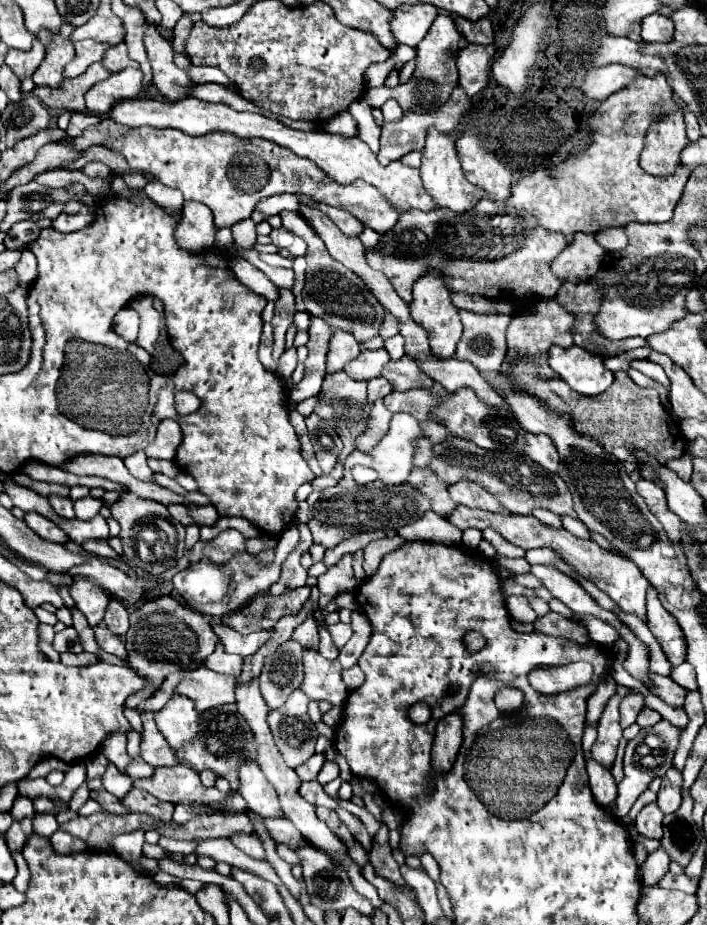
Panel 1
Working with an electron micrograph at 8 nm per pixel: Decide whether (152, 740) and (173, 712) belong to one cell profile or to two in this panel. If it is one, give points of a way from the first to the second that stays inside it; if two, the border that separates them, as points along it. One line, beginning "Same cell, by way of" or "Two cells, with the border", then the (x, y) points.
Two cells, with the border (154, 713), (155, 724), (159, 732), (161, 732), (169, 746), (174, 748), (174, 750)

